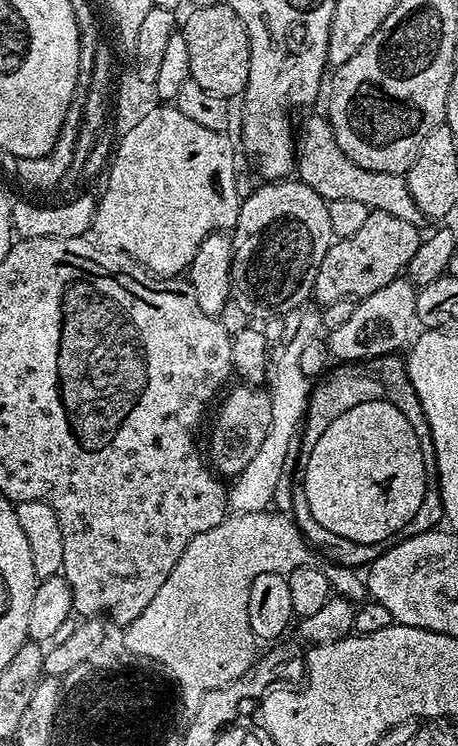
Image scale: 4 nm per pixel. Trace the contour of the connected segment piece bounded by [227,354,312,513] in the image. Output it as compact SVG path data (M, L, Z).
M273 355L270 360L270 426L263 439L262 446L255 452L254 458L246 468L234 477L236 485L227 489L228 506L233 513L267 512L273 507L272 499L280 488L280 479L284 476L284 467L288 464L288 455L294 452L294 441L302 428L302 421L308 409L308 395L312 392L310 377L302 372L298 355Z

